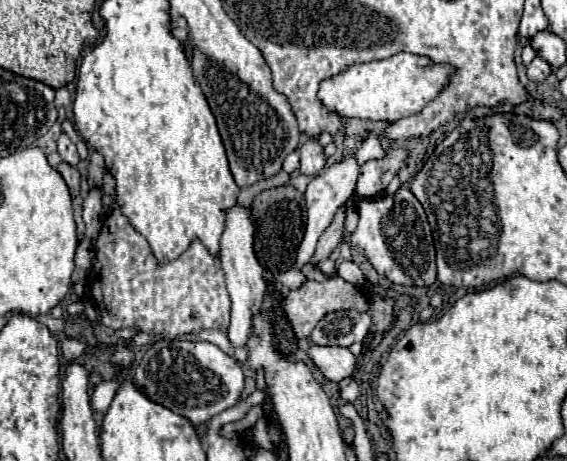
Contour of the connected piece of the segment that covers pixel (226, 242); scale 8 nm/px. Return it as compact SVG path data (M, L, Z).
M234 204L226 210L226 228L220 238L220 262L226 276L230 300L232 300L232 318L230 328L226 336L234 346L244 346L250 336L250 320L254 312L260 310L264 294L266 294L266 282L264 282L264 268L260 266L256 254L254 254L254 220L252 220L252 208L246 208L242 204Z

